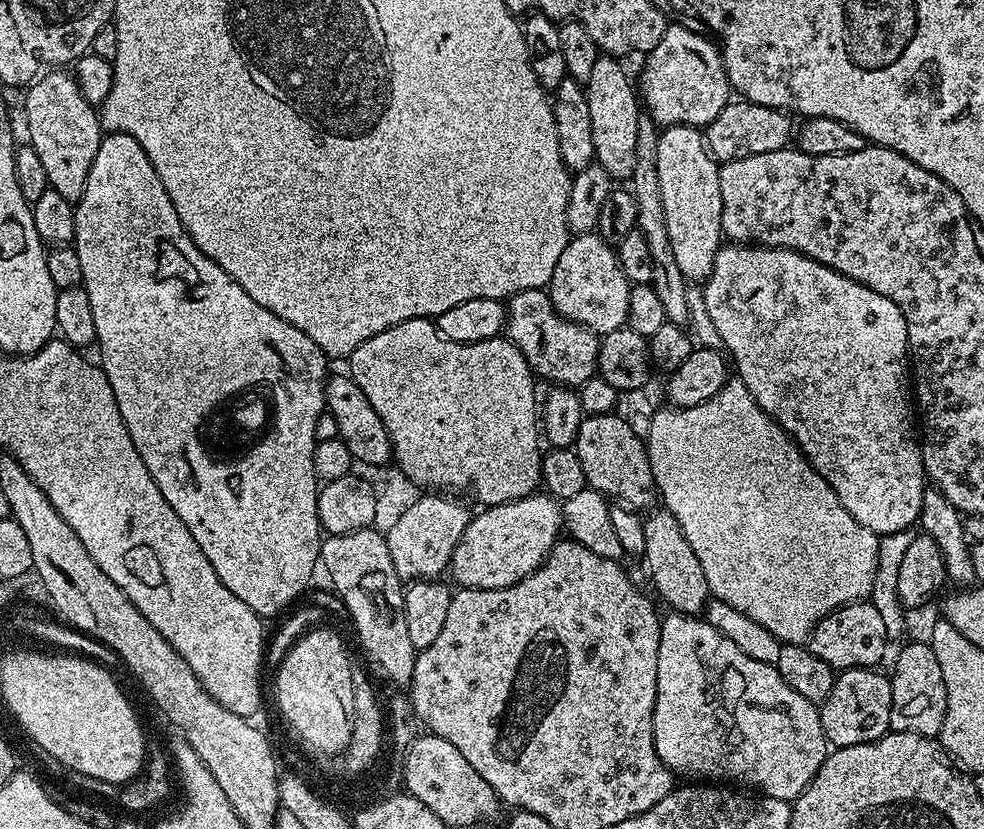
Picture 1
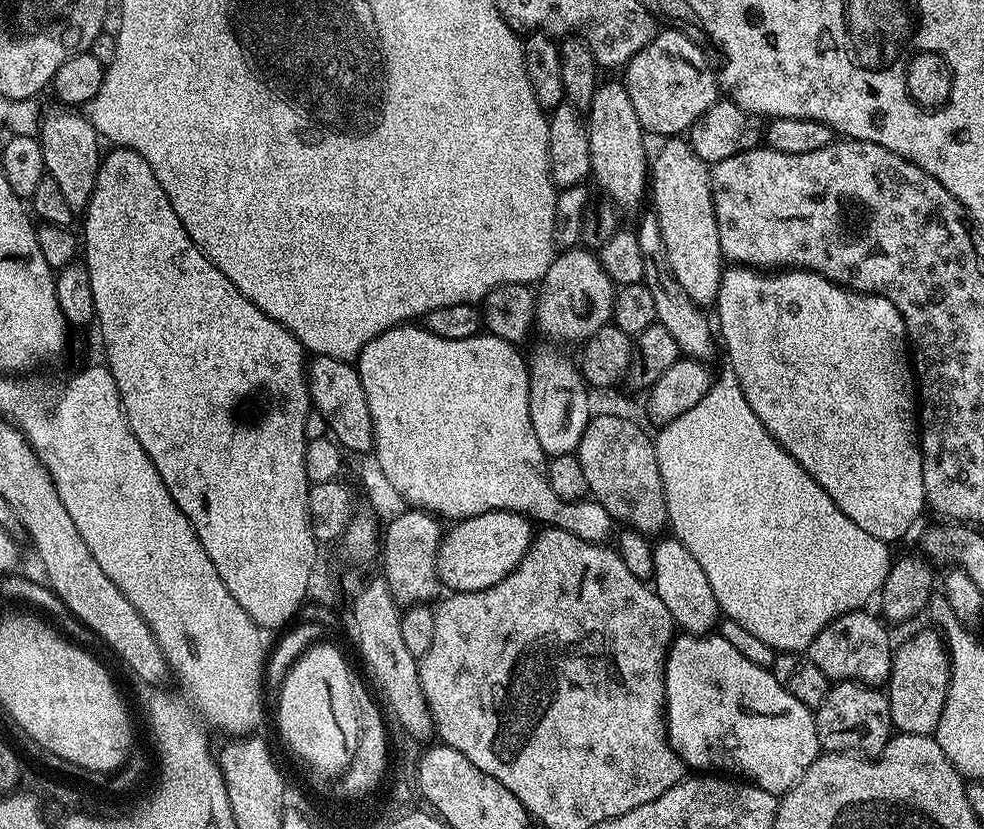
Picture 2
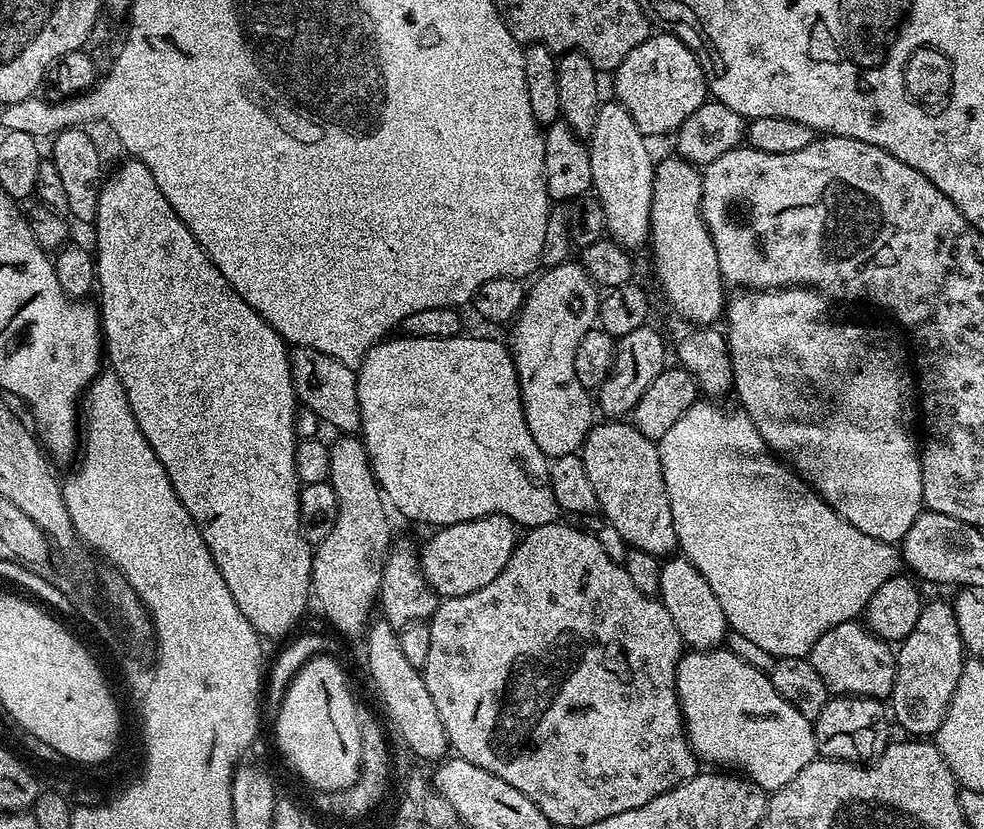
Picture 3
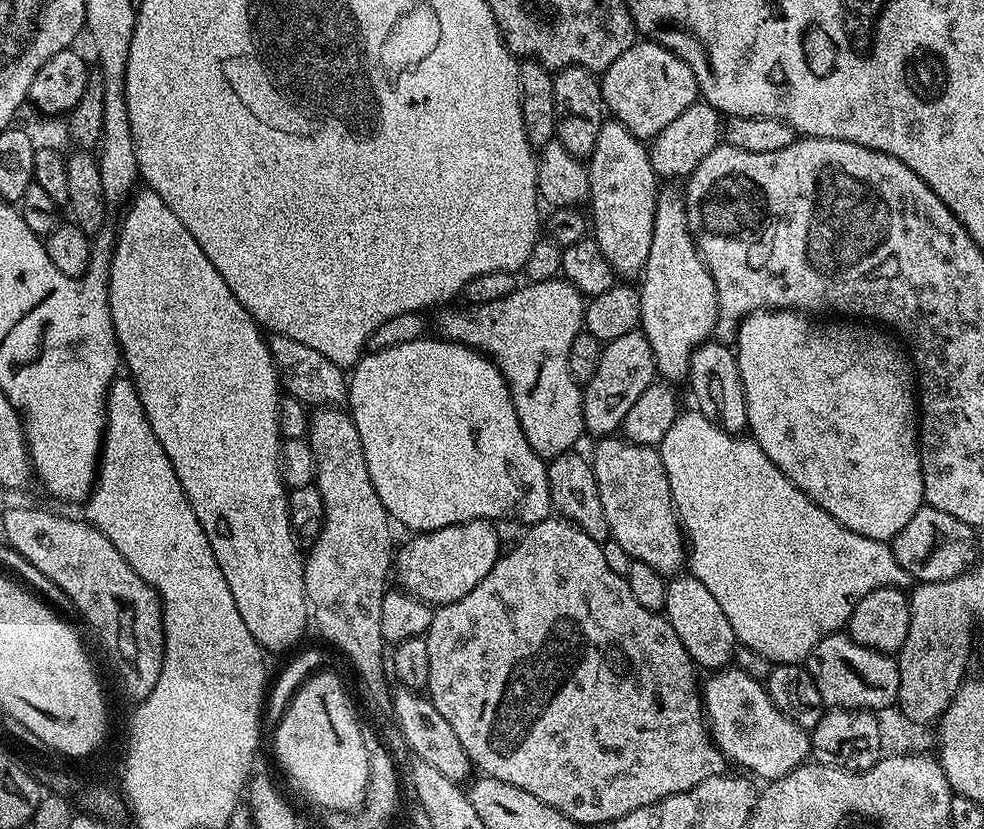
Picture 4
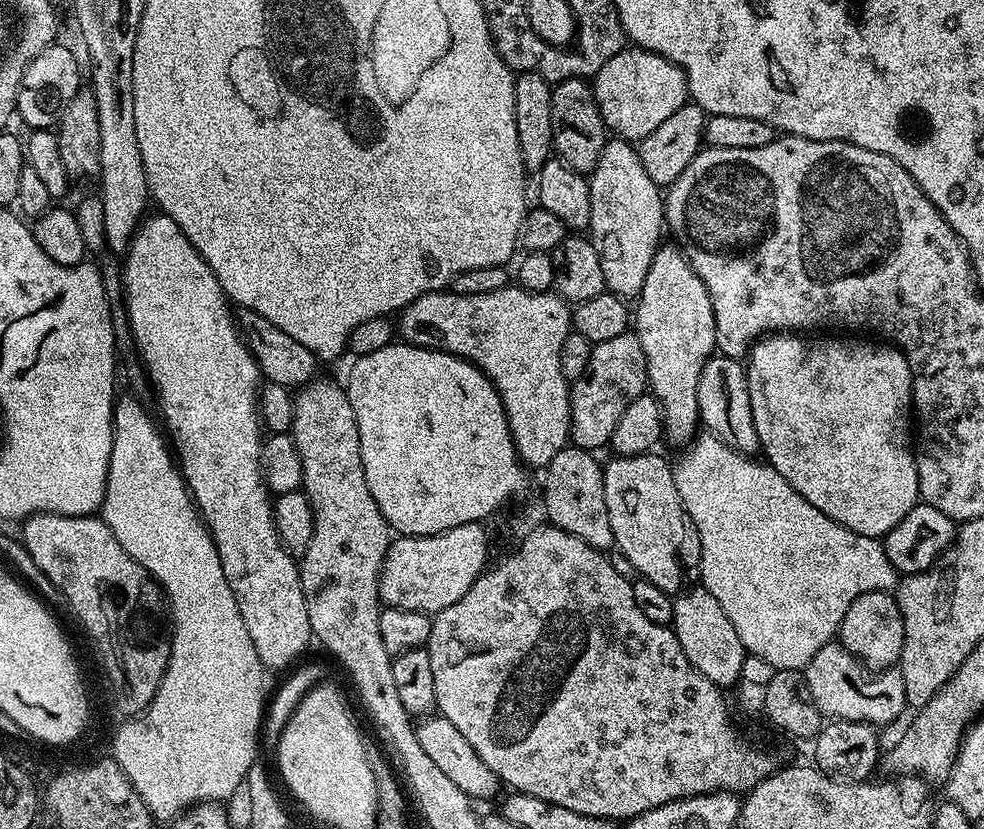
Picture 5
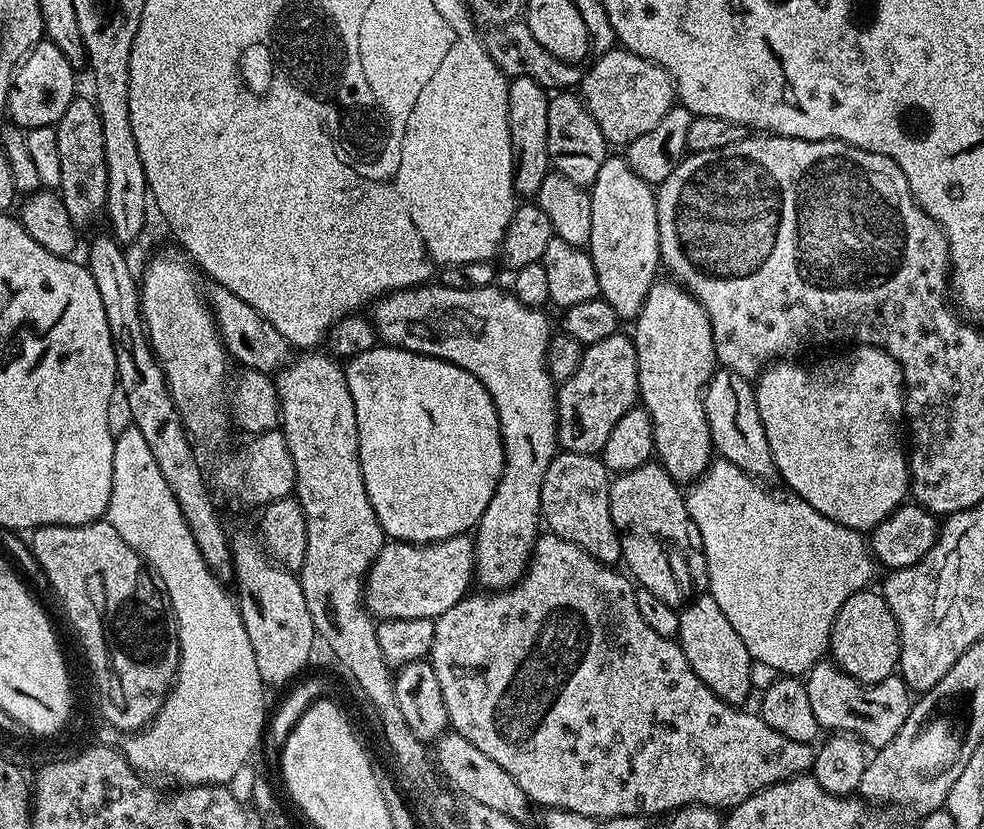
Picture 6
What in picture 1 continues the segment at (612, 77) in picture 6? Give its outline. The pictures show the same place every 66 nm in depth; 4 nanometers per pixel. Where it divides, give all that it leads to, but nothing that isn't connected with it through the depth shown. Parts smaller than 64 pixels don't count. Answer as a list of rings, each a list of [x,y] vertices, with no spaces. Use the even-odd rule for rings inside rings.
[[[676,22],[669,23],[666,34],[654,50],[643,57],[644,69],[638,76],[638,96],[643,111],[661,129],[689,124],[703,129],[730,103],[730,85],[724,69],[724,57],[707,35],[699,36]]]

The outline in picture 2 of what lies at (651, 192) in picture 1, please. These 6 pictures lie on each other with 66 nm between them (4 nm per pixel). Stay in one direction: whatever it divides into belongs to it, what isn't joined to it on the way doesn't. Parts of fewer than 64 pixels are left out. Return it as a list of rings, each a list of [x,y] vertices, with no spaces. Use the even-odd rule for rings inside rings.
[[[648,210],[640,220],[640,225],[634,228],[638,238],[638,250],[642,250],[642,270],[644,271],[643,283],[654,297],[654,310],[656,323],[666,326],[674,342],[678,342],[681,353],[689,360],[711,361],[711,356],[718,352],[718,340],[714,335],[714,328],[708,325],[708,320],[703,316],[701,305],[696,304],[686,290],[674,278],[670,258],[666,255],[666,245],[662,242],[662,226],[658,226],[656,213]]]

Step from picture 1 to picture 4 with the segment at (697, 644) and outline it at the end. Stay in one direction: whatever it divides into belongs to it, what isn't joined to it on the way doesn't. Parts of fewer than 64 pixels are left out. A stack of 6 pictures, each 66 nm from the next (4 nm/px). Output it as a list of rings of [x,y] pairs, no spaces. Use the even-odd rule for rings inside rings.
[[[735,666],[713,671],[709,676],[712,677],[702,684],[704,715],[716,749],[722,753],[725,761],[732,763],[733,760],[734,763],[741,764],[745,768],[743,769],[745,773],[753,772],[748,774],[753,777],[761,776],[761,781],[771,782],[790,774],[790,770],[794,770],[809,759],[809,733],[790,718],[786,718],[786,714],[782,714],[778,706],[774,706],[774,702],[768,696],[767,687],[761,681],[755,680],[750,674]]]

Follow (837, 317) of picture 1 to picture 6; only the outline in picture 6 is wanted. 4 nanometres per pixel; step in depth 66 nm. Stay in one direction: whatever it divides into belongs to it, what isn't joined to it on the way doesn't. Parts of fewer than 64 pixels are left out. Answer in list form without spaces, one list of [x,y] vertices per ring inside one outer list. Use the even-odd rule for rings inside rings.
[[[861,344],[849,347],[845,352],[848,352],[845,356],[832,356],[829,360],[820,360],[813,368],[808,369],[804,369],[800,364],[792,364],[796,362],[778,362],[769,365],[755,381],[754,391],[758,402],[758,414],[762,418],[762,426],[766,430],[766,442],[770,442],[770,454],[776,463],[779,479],[784,479],[792,487],[789,489],[795,495],[802,497],[810,506],[814,506],[814,510],[818,510],[818,514],[864,534],[877,528],[894,509],[905,503],[910,492],[906,444],[905,441],[904,444],[900,441],[900,428],[902,432],[902,421],[905,419],[906,393],[902,370],[896,359],[890,354],[886,354],[886,350],[875,348],[869,344]]]

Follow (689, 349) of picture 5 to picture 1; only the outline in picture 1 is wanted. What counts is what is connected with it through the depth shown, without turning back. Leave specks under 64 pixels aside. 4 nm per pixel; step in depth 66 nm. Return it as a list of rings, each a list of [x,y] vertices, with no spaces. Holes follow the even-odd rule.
[[[675,124],[663,129],[658,138],[658,186],[662,186],[662,211],[666,213],[666,234],[670,234],[670,246],[674,249],[674,258],[678,261],[678,270],[682,270],[685,280],[689,282],[703,282],[714,270],[714,262],[718,250],[722,247],[722,182],[720,181],[720,164],[708,153],[708,148],[704,144],[704,133],[701,129],[691,128],[689,124]]]

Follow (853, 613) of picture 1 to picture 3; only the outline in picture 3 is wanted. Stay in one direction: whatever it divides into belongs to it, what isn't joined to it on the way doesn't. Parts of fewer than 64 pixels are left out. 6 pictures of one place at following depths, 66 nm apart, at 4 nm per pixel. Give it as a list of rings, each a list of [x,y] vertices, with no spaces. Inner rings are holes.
[[[859,619],[834,626],[814,642],[808,652],[808,661],[818,670],[829,693],[838,696],[873,696],[883,701],[891,697],[896,677],[896,652],[893,645],[881,636],[875,636]]]

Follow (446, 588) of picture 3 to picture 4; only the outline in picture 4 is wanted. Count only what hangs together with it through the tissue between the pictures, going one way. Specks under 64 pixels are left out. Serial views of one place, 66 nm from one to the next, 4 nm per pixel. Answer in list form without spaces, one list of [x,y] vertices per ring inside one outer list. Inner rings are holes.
[[[471,520],[454,526],[446,526],[442,530],[413,535],[408,538],[412,540],[406,541],[401,548],[399,545],[395,553],[394,580],[400,583],[397,585],[403,591],[433,606],[458,602],[458,598],[466,598],[466,594],[470,594],[470,590],[474,590],[474,586],[478,586],[478,582],[482,582],[486,574],[490,574],[490,570],[502,555],[500,536],[496,533],[496,528],[497,525],[490,520]]]

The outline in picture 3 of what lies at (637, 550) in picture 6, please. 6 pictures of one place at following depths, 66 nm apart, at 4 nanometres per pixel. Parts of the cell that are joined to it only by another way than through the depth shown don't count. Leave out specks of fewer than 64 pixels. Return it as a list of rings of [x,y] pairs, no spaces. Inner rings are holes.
[[[608,418],[603,422],[605,424],[593,423],[582,449],[590,486],[594,486],[594,494],[600,503],[599,511],[604,512],[629,549],[646,550],[646,554],[661,558],[671,557],[678,545],[657,441],[646,438],[635,424],[623,419]]]

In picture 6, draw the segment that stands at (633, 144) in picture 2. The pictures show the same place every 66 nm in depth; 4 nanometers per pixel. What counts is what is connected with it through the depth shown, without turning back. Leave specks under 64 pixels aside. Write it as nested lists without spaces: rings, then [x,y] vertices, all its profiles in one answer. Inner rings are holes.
[[[609,155],[602,162],[602,170],[598,170],[598,178],[590,185],[592,194],[592,225],[590,226],[590,242],[586,251],[592,257],[594,270],[598,274],[600,296],[616,311],[621,321],[635,321],[646,302],[646,294],[658,279],[656,268],[661,267],[660,243],[658,242],[658,210],[656,209],[656,193],[653,185],[647,184],[634,170],[630,170],[627,159],[623,155]]]

